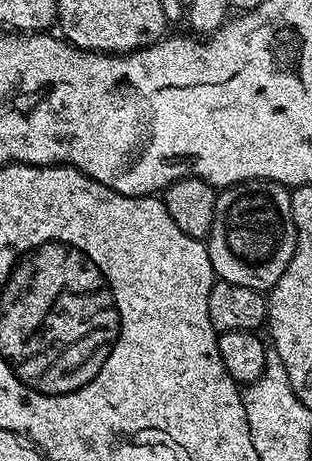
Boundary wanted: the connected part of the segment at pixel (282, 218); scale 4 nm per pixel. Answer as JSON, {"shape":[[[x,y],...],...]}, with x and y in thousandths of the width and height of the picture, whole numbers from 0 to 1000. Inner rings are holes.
{"shape":[[[811,388],[715,408],[692,427],[686,488],[660,534],[696,607],[788,618],[788,627],[837,636],[869,631],[891,601],[917,592],[917,575],[929,575],[949,538],[936,414],[859,388]]]}

